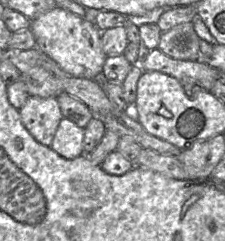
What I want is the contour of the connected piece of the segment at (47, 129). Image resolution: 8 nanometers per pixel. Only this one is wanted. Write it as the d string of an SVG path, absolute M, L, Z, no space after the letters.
M29 96L19 109L22 123L39 143L50 146L55 131L64 117L54 97Z

